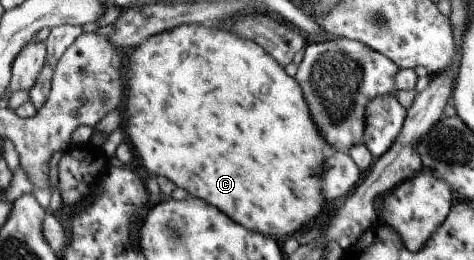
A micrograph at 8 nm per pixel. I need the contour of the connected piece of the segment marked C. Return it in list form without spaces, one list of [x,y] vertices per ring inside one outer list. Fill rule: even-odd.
[[[187,25],[171,30],[167,34],[155,35],[136,46],[129,55],[126,71],[126,96],[123,100],[125,139],[131,141],[143,160],[143,165],[151,174],[165,176],[177,187],[186,191],[189,196],[205,198],[206,202],[224,211],[229,218],[241,223],[247,230],[275,237],[281,242],[283,238],[297,236],[303,226],[317,220],[325,206],[330,207],[324,195],[324,166],[330,153],[333,152],[330,142],[318,128],[312,115],[304,90],[296,77],[291,77],[280,62],[270,55],[260,44],[244,39],[229,30],[220,30],[210,25]]]

